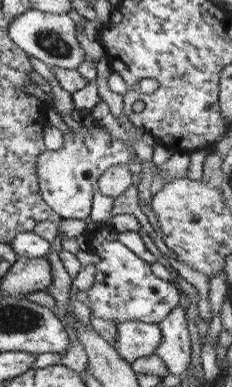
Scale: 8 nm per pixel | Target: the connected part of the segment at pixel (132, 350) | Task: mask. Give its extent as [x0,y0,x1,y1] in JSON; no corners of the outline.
[115,320,161,365]

